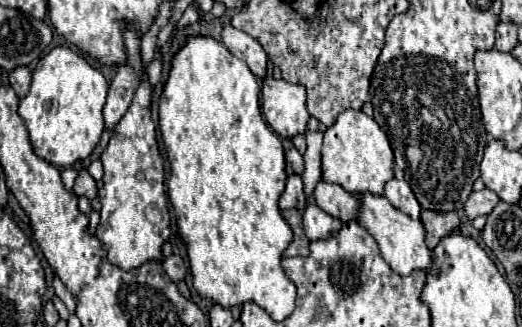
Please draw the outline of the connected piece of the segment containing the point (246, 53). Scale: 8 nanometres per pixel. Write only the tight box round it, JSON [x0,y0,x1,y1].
[221,25,267,78]

